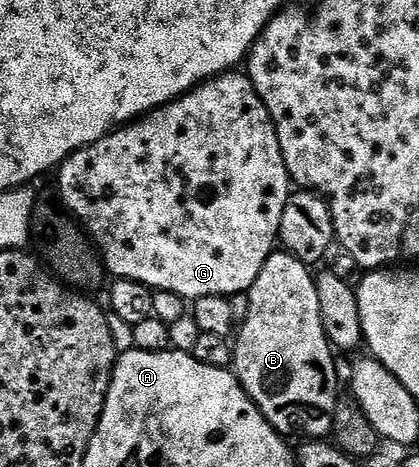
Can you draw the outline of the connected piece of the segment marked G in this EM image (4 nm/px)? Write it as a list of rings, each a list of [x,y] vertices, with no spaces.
[[[227,72],[218,75],[217,78],[210,78],[203,82],[200,86],[195,86],[187,94],[180,98],[175,98],[173,102],[169,102],[167,106],[160,106],[156,110],[150,111],[149,114],[143,114],[141,118],[126,123],[125,126],[119,126],[110,131],[100,140],[96,140],[87,146],[81,146],[75,150],[73,154],[69,154],[63,161],[61,166],[57,167],[56,175],[58,174],[58,190],[60,201],[79,223],[88,231],[97,251],[102,255],[102,261],[109,273],[115,279],[127,278],[128,280],[136,280],[140,284],[150,287],[151,290],[163,290],[164,292],[176,292],[182,298],[193,300],[195,298],[203,298],[204,296],[220,296],[221,294],[231,296],[236,293],[244,293],[249,291],[250,285],[256,280],[256,276],[260,276],[260,268],[264,268],[264,264],[268,260],[268,256],[275,253],[276,247],[279,245],[278,233],[280,232],[280,220],[284,220],[284,208],[288,204],[292,193],[292,179],[290,173],[286,171],[284,164],[284,152],[280,148],[280,136],[276,136],[276,128],[272,116],[268,112],[268,108],[264,108],[264,100],[260,100],[260,96],[256,92],[256,88],[250,83],[249,77],[245,73]]]

